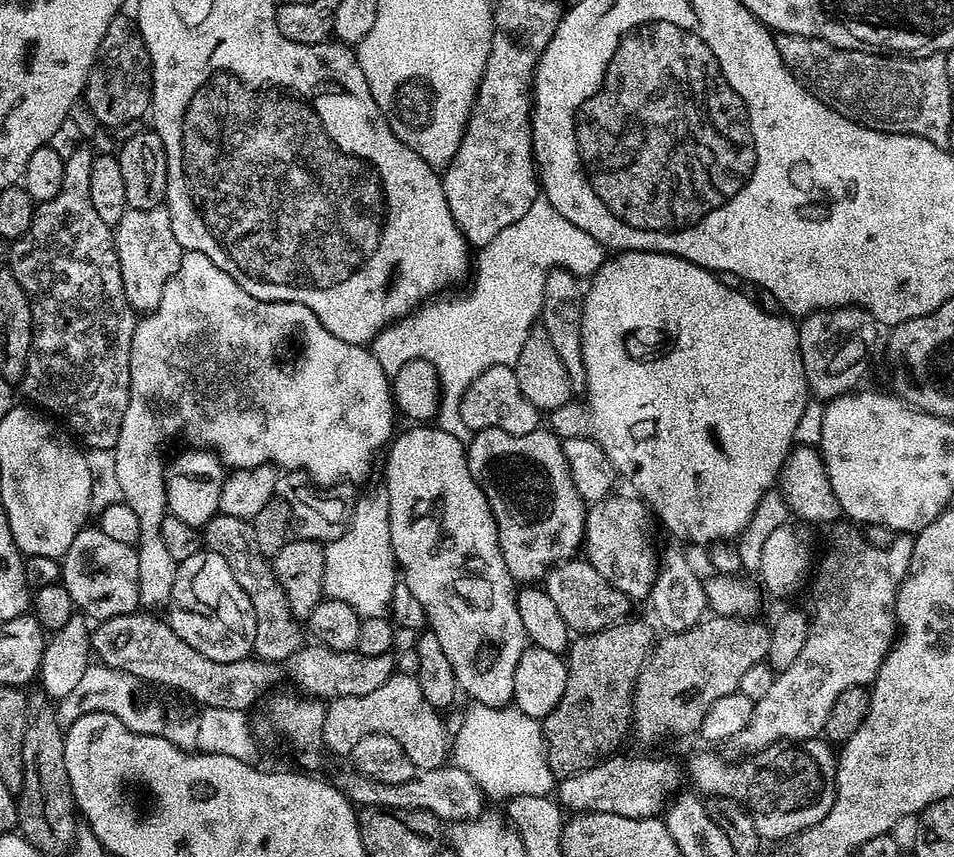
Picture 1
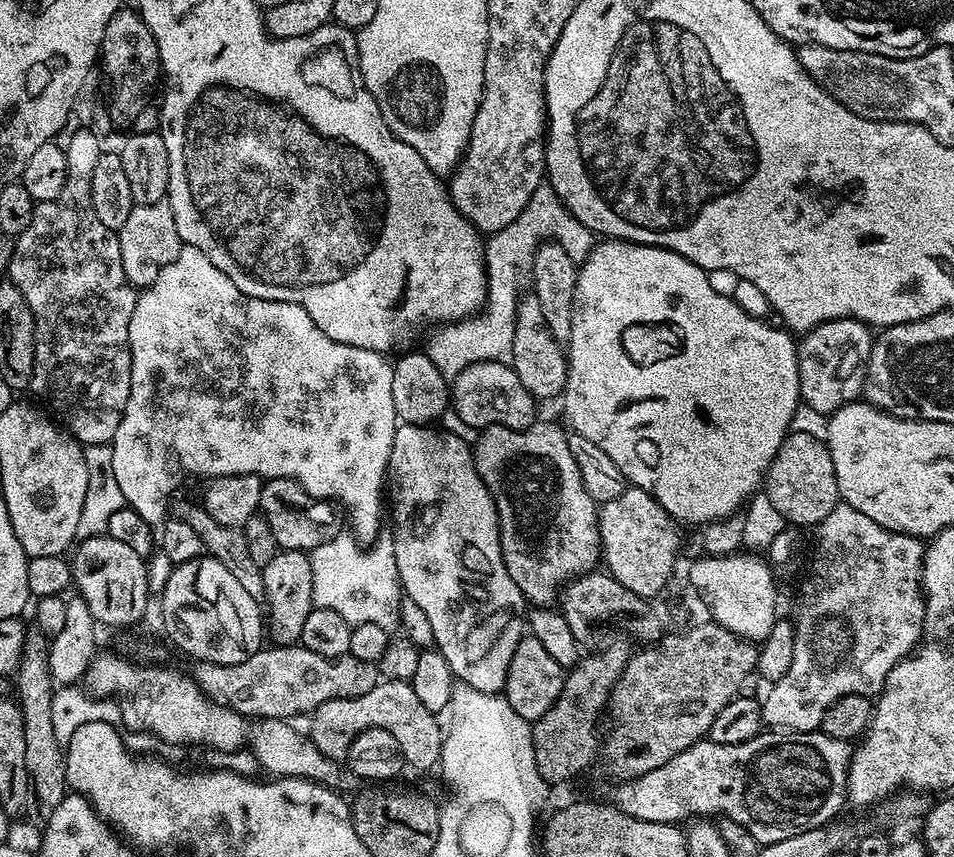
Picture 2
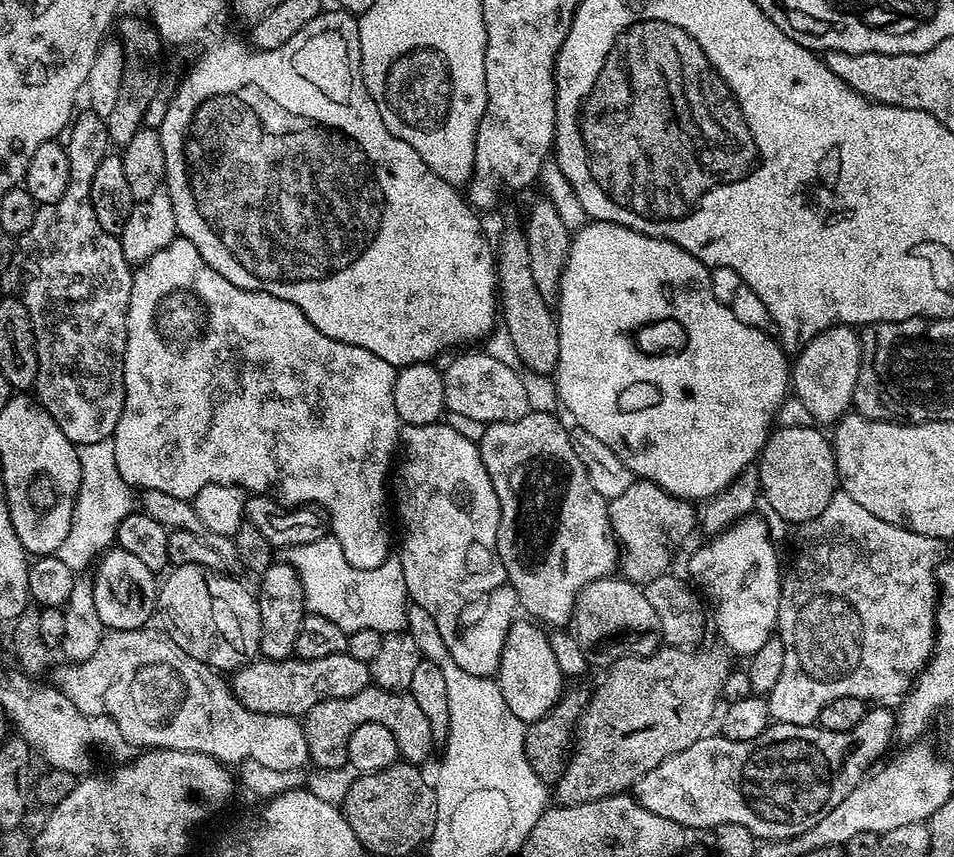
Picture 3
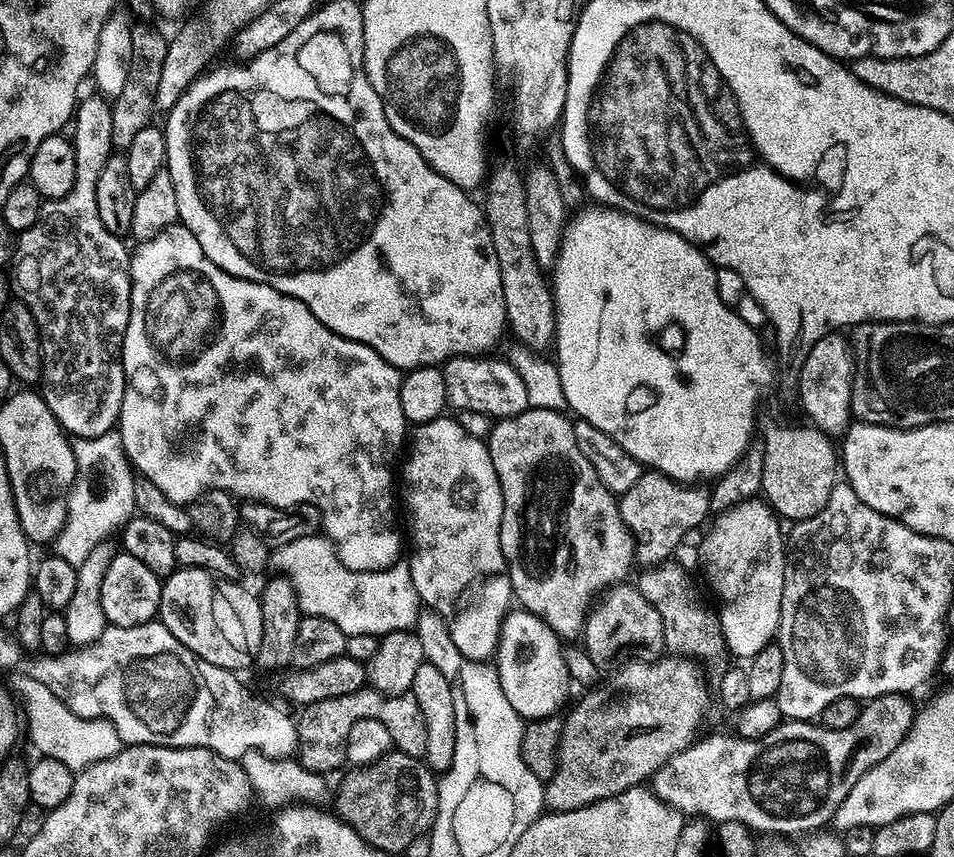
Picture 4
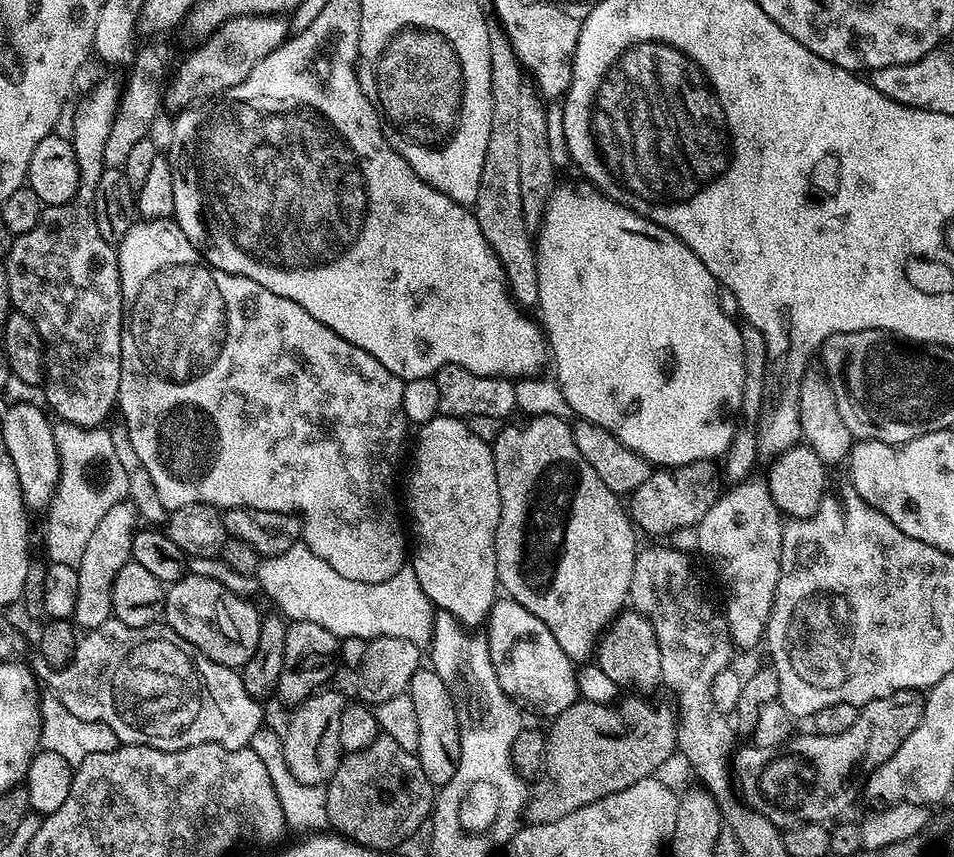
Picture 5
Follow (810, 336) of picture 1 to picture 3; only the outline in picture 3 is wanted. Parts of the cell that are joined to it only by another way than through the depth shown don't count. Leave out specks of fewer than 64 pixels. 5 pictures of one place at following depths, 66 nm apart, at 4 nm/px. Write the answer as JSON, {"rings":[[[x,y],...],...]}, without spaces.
{"rings":[[[837,324],[825,332],[819,332],[801,352],[795,353],[790,368],[790,388],[801,400],[815,423],[839,425],[853,407],[852,399],[860,369],[860,337],[855,327]]]}

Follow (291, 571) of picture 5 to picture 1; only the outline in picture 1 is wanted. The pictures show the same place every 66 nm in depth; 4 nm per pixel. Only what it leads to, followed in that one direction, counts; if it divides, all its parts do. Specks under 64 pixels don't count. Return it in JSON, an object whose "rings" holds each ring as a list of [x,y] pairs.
{"rings":[[[383,491],[356,504],[350,523],[337,540],[327,541],[324,549],[324,594],[327,599],[346,602],[362,618],[388,616],[392,591],[398,582],[398,565],[390,538],[388,501]]]}

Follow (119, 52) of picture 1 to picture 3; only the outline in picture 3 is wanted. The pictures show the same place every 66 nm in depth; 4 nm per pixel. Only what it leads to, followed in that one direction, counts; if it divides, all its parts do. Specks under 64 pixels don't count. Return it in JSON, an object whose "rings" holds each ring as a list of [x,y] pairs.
{"rings":[[[128,16],[124,20],[124,73],[122,74],[122,90],[118,90],[118,102],[114,102],[114,110],[106,117],[108,126],[108,139],[113,145],[123,146],[138,134],[138,130],[144,127],[144,115],[146,106],[161,91],[160,63],[163,62],[165,45],[156,31],[151,19],[140,16]]]}

